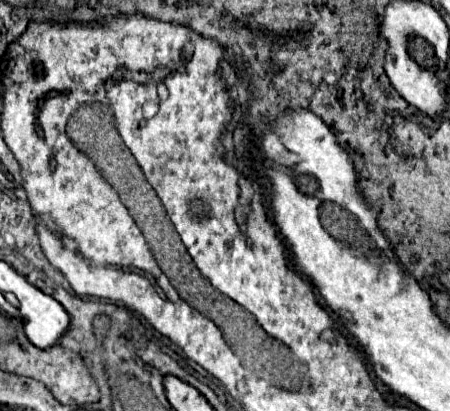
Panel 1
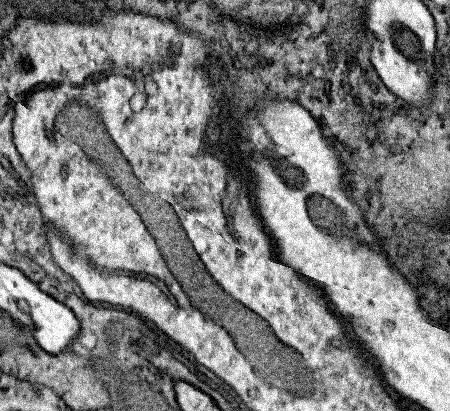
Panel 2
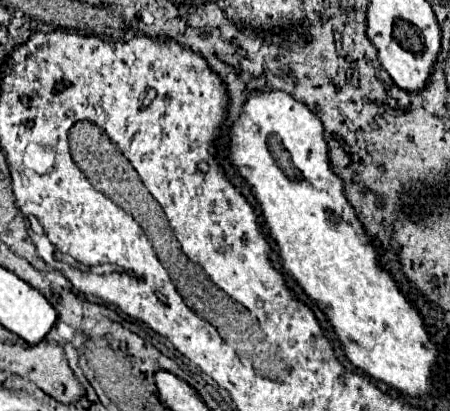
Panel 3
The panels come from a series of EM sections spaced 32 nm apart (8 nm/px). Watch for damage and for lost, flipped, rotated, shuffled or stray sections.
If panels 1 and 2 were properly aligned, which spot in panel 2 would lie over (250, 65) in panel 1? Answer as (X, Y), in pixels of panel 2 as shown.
(238, 59)

